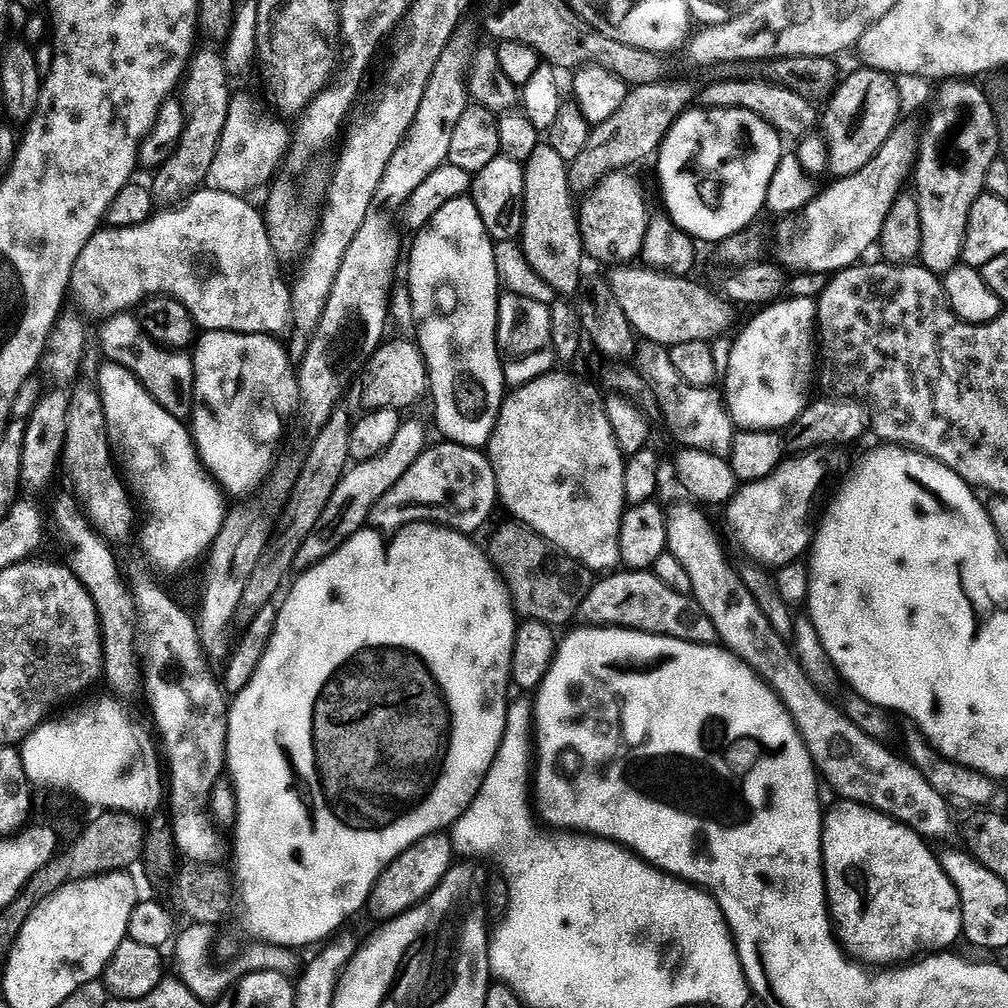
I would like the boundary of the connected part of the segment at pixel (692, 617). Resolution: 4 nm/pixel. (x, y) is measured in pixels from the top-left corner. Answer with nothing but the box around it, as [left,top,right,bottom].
[578,570,717,644]

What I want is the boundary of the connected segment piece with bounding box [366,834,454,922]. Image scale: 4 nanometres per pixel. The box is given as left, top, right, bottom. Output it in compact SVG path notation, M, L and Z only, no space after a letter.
M444 834L427 836L407 848L384 869L384 873L376 880L371 894L368 895L366 912L369 912L374 919L380 920L379 922L387 922L422 903L453 867L452 851L454 845Z

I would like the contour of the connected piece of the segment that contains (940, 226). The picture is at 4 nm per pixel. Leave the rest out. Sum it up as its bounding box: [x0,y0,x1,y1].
[914,79,1001,278]

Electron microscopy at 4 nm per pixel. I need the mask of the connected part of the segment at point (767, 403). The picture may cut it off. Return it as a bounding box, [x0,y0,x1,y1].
[722,294,818,432]

